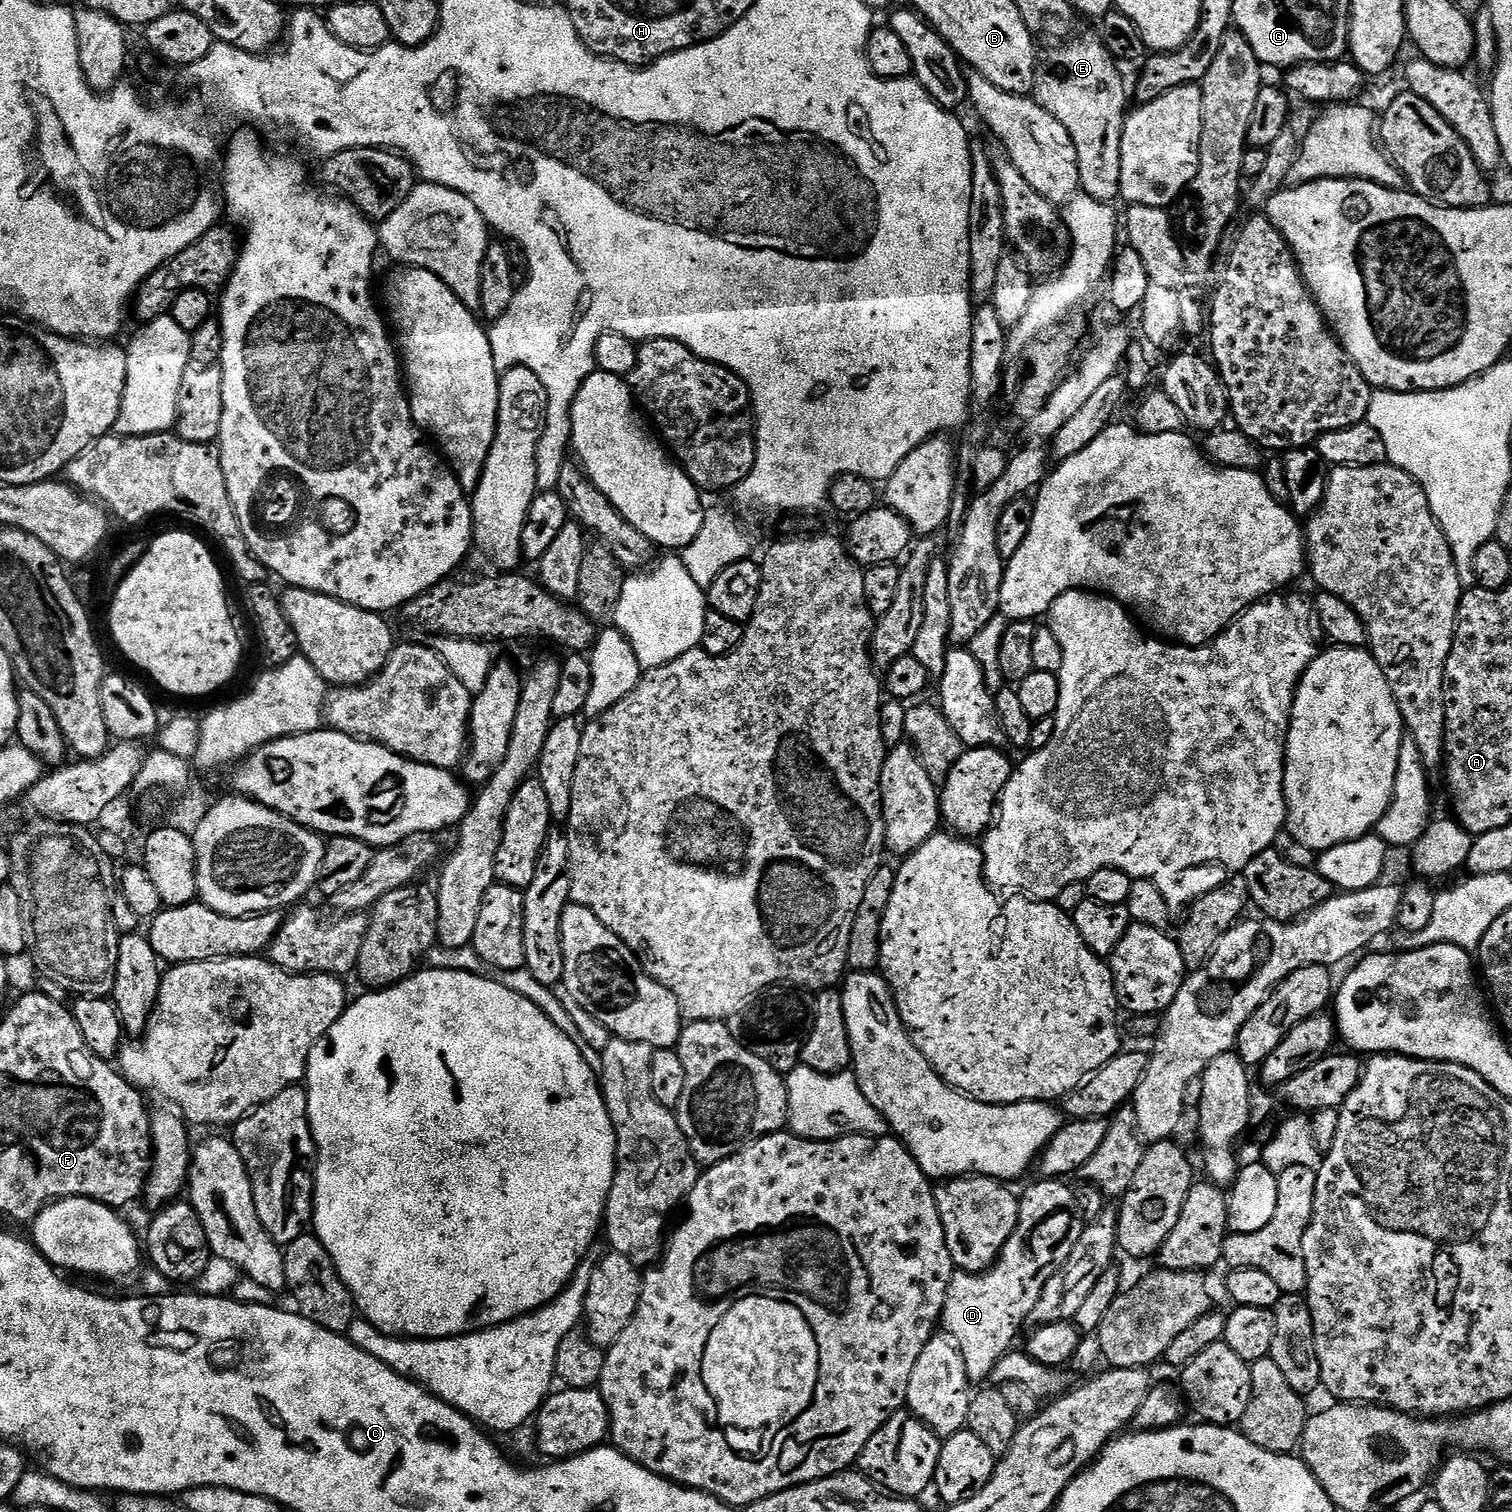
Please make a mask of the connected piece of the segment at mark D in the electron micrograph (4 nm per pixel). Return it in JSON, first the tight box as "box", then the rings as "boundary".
{"box":[942,1178,1085,1386],"boundary":[[[1040,1178],[1037,1179],[1037,1184],[1032,1184],[1025,1190],[1024,1196],[1019,1197],[1020,1201],[1020,1213],[1018,1214],[1018,1227],[1014,1230],[1014,1234],[1010,1234],[1010,1238],[1006,1242],[1006,1246],[1001,1250],[1000,1256],[996,1259],[995,1264],[992,1267],[986,1269],[984,1272],[962,1272],[959,1270],[953,1271],[952,1281],[950,1286],[946,1290],[946,1302],[944,1303],[944,1314],[942,1317],[942,1328],[945,1333],[956,1343],[958,1350],[962,1354],[962,1358],[966,1362],[966,1370],[968,1371],[968,1379],[973,1385],[980,1386],[987,1381],[990,1370],[994,1370],[994,1366],[998,1366],[1000,1359],[1010,1351],[1013,1351],[1014,1345],[1012,1344],[1016,1340],[1016,1335],[1020,1332],[1020,1327],[1025,1327],[1028,1324],[1028,1315],[1030,1310],[1034,1310],[1035,1304],[1038,1302],[1038,1298],[1042,1294],[1042,1286],[1046,1286],[1046,1282],[1050,1282],[1050,1278],[1054,1278],[1054,1274],[1060,1267],[1066,1262],[1066,1258],[1070,1258],[1070,1254],[1074,1250],[1074,1246],[1078,1242],[1078,1238],[1082,1234],[1085,1221],[1080,1217],[1080,1211],[1078,1210],[1078,1202],[1076,1201],[1076,1193],[1071,1187],[1067,1188],[1067,1183],[1061,1182],[1056,1178]]]}

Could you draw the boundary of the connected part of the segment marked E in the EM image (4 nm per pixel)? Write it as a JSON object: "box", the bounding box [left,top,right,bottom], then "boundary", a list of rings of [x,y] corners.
{"box":[1031,35,1130,202],"boundary":[[[1073,35],[1063,41],[1053,52],[1039,57],[1036,65],[1036,81],[1031,90],[1037,104],[1042,106],[1062,126],[1066,126],[1066,134],[1070,134],[1074,141],[1074,150],[1078,150],[1078,174],[1083,195],[1112,202],[1119,197],[1120,179],[1122,178],[1122,130],[1124,117],[1130,104],[1130,92],[1124,89],[1124,80],[1120,77],[1121,65],[1112,59],[1099,35],[1080,36]]]}

